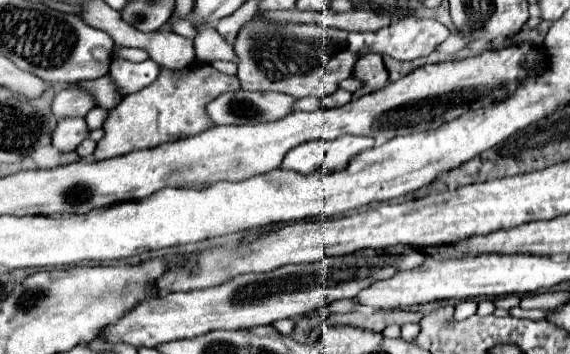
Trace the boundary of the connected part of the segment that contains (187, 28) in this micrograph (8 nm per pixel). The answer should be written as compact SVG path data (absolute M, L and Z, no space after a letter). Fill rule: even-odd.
M183 18L183 20L175 20L175 22L173 22L173 30L175 30L177 34L189 38L189 40L193 40L195 34L197 34L197 32L195 32L197 28L195 28L187 18Z

